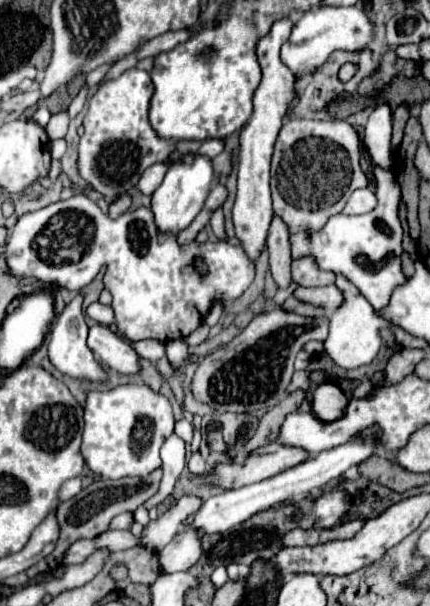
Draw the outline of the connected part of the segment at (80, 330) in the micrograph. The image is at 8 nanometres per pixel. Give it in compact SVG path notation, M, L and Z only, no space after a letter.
M77 293L73 301L63 309L61 315L57 315L51 323L51 339L49 339L49 361L53 367L57 367L63 375L75 377L75 379L89 379L89 381L105 381L107 373L105 369L97 363L93 353L89 351L85 343L87 335L87 325L83 317L83 293Z

